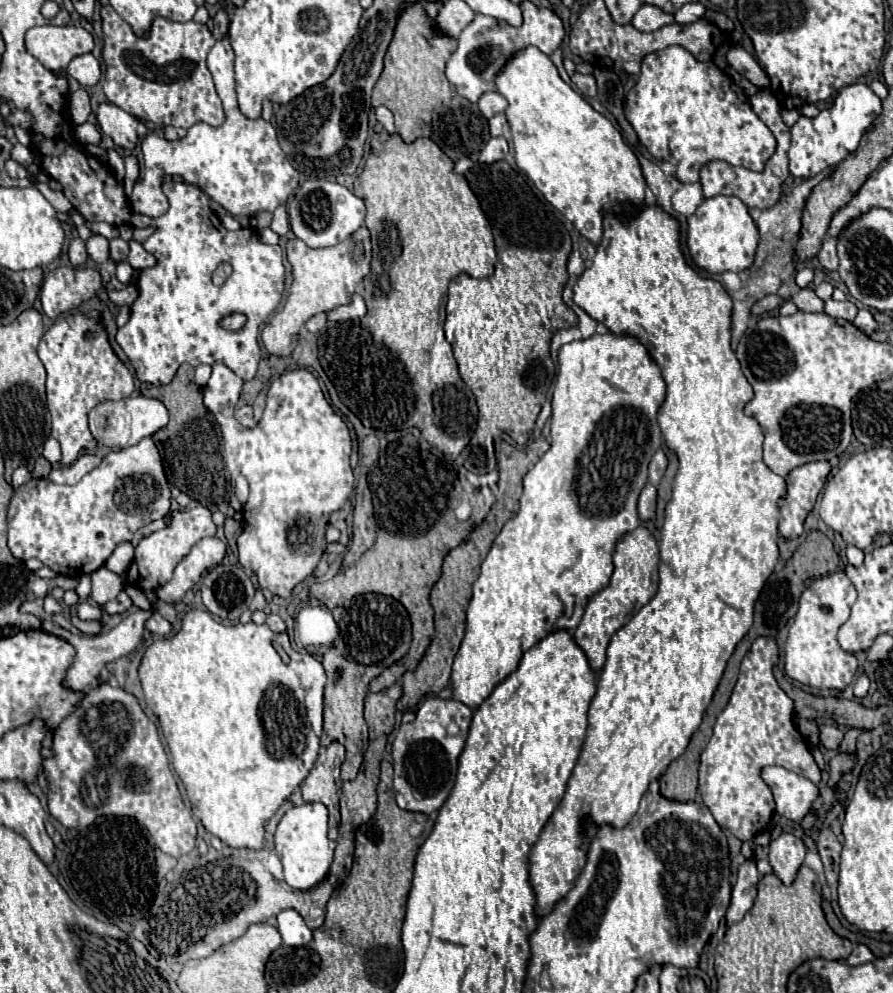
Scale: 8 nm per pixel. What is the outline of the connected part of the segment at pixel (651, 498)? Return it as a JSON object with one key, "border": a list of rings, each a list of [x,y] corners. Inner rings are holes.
{"border":[[[647,483],[639,495],[639,517],[641,521],[649,521],[655,517],[655,501],[657,501],[657,489]]]}

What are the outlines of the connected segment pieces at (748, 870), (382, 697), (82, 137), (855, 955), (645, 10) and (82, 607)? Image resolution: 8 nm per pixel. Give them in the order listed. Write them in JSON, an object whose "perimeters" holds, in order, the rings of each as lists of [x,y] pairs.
{"perimeters":[[[[745,861],[739,867],[739,877],[737,877],[737,883],[733,885],[733,891],[731,891],[731,903],[725,913],[727,927],[739,923],[745,917],[745,913],[753,907],[753,901],[757,895],[757,883],[759,883],[759,873],[757,873],[755,863]]],[[[391,685],[379,693],[369,693],[365,699],[365,721],[375,731],[393,731],[395,703],[401,697],[401,687]]],[[[83,123],[83,125],[75,127],[73,133],[77,135],[77,141],[79,141],[79,143],[89,143],[89,145],[99,145],[99,143],[101,143],[101,133],[99,133],[99,129],[97,129],[95,125],[91,125],[91,123]]],[[[857,945],[855,951],[851,953],[851,957],[847,959],[849,965],[861,965],[861,963],[867,963],[867,961],[873,961],[873,953],[865,947],[865,945]]],[[[645,5],[637,11],[637,15],[633,17],[633,27],[639,29],[639,31],[655,31],[663,25],[669,25],[673,23],[673,15],[661,11],[659,7],[653,7],[653,5]]],[[[88,602],[79,603],[77,605],[77,614],[80,619],[99,619],[103,615],[99,605],[91,605]]]]}

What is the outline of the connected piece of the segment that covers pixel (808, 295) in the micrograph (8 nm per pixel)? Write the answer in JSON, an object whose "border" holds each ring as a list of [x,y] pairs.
{"border":[[[805,287],[799,293],[795,293],[791,297],[791,301],[805,313],[821,313],[823,311],[823,301],[815,295],[815,291],[811,287]]]}

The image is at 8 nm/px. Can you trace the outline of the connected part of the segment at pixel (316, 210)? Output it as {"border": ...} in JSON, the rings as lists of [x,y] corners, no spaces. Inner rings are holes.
{"border":[[[313,179],[305,181],[295,191],[295,197],[287,205],[287,213],[295,237],[301,239],[307,247],[321,249],[321,247],[333,247],[351,237],[363,225],[365,205],[343,185],[327,179]]]}

